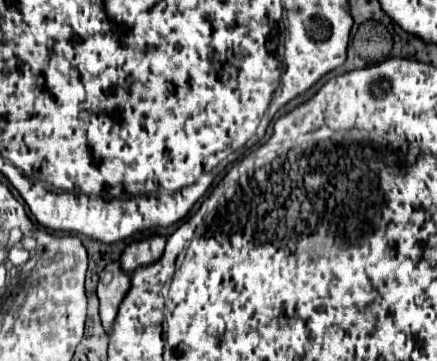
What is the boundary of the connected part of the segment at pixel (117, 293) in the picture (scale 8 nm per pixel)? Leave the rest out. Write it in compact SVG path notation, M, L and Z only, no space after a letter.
M110 262L100 272L98 298L100 298L100 318L102 326L108 330L116 318L118 306L130 288L130 274L120 268L120 262Z

